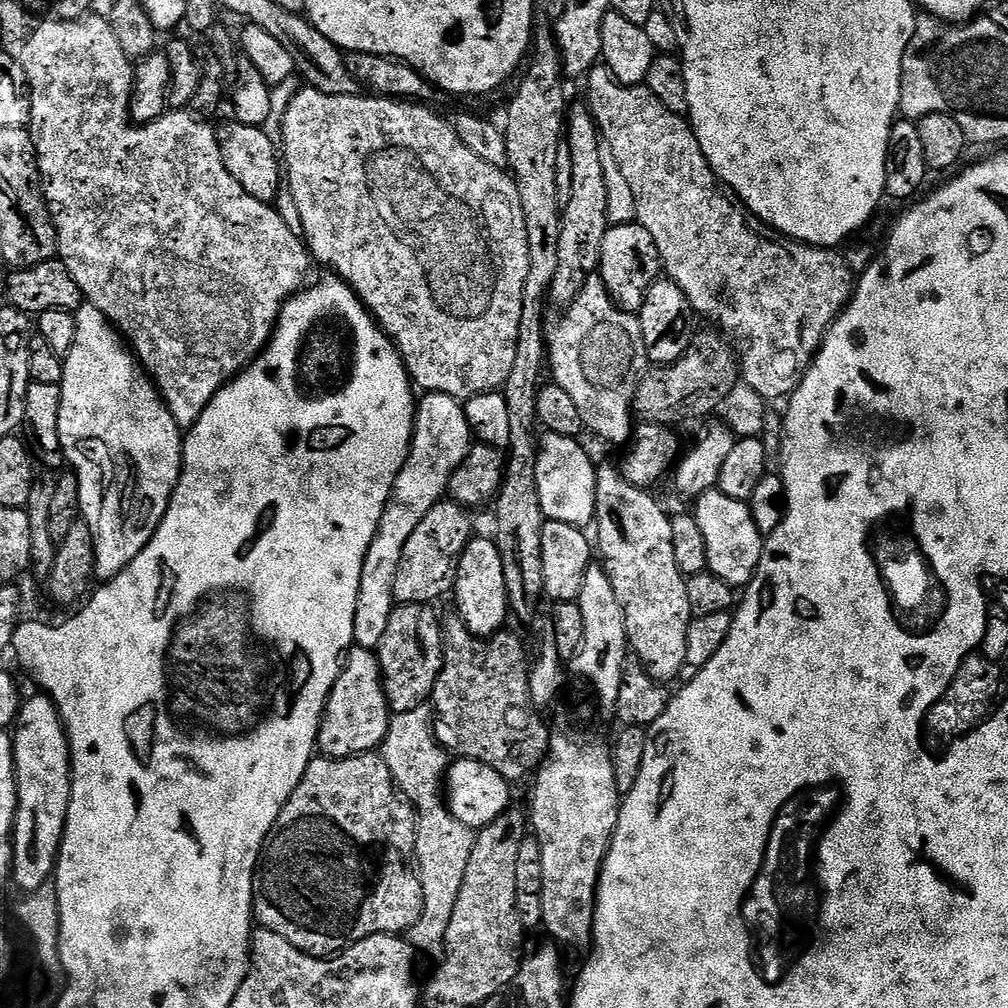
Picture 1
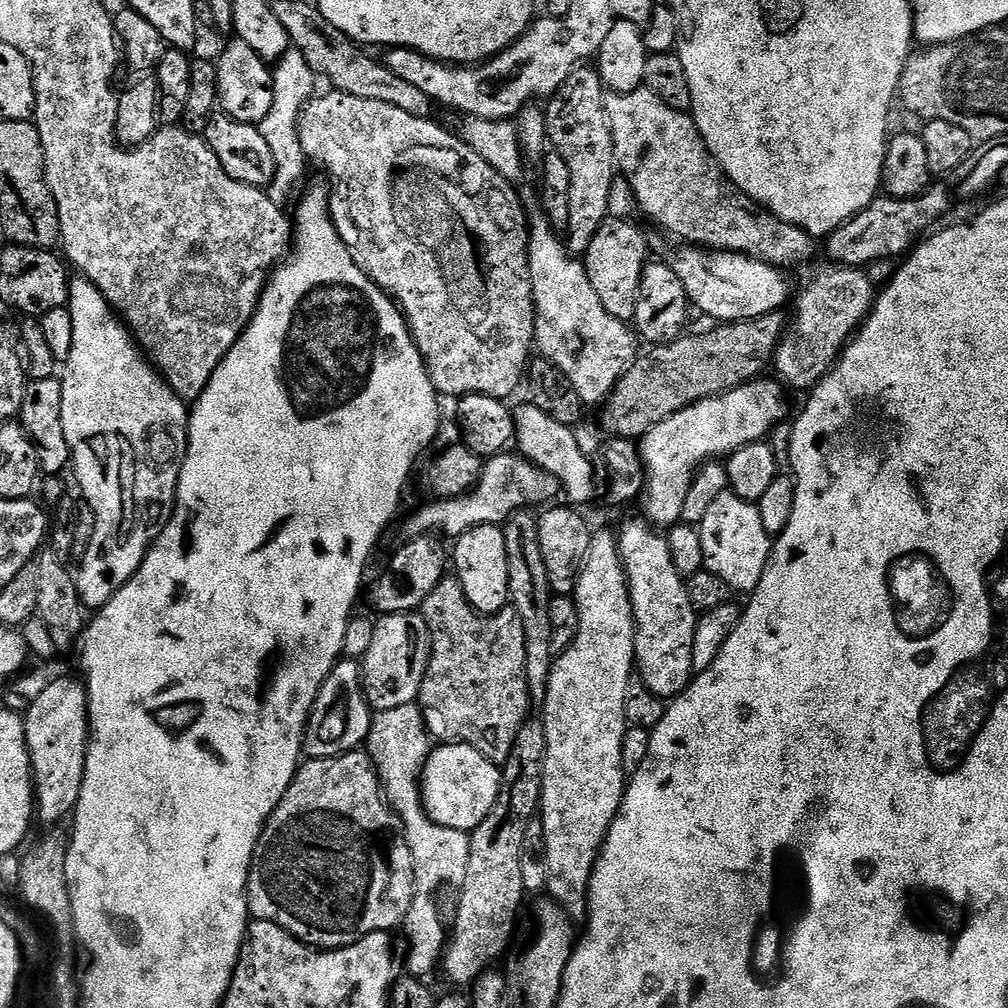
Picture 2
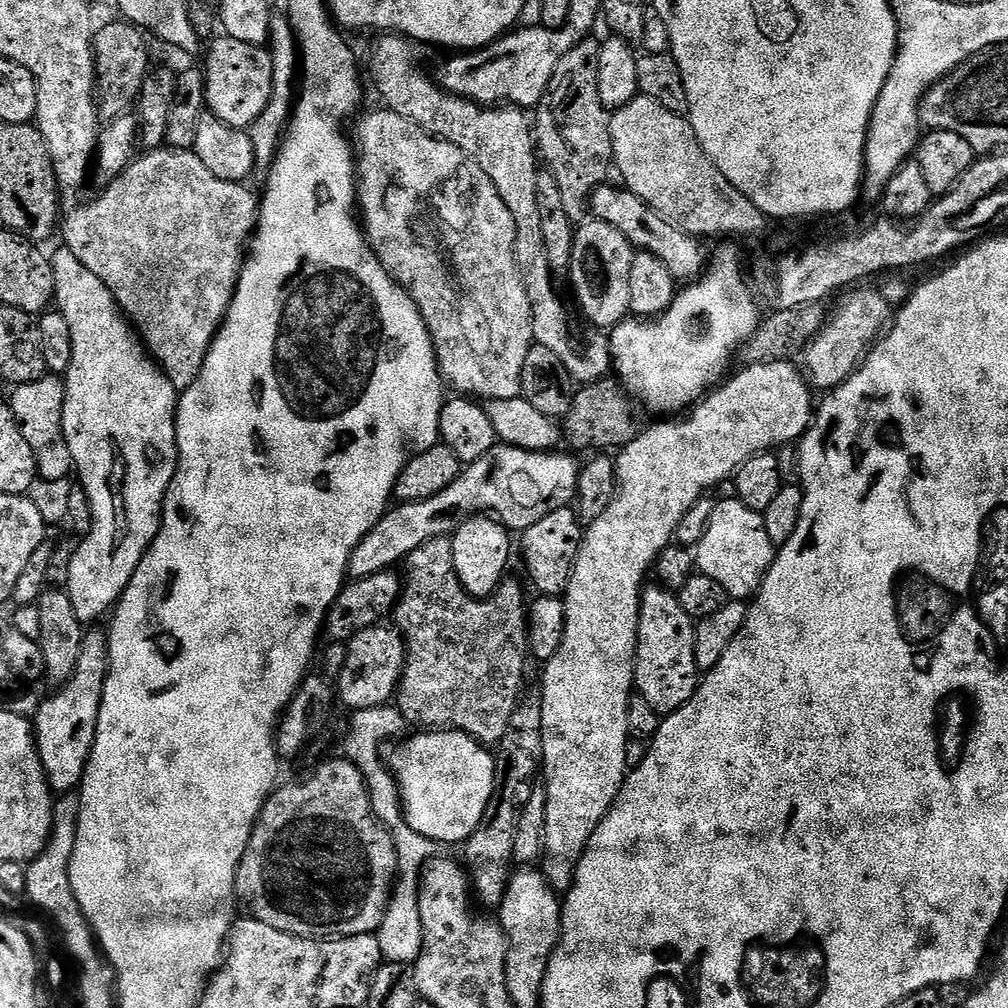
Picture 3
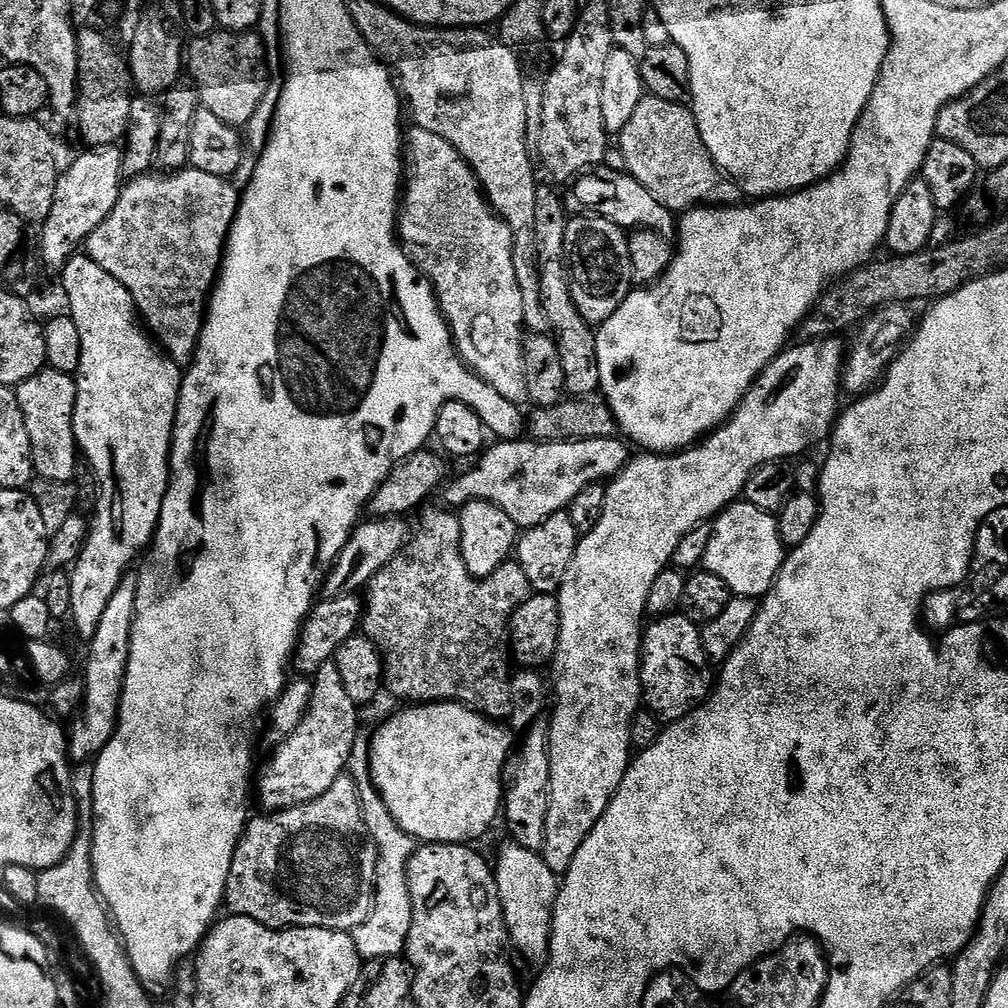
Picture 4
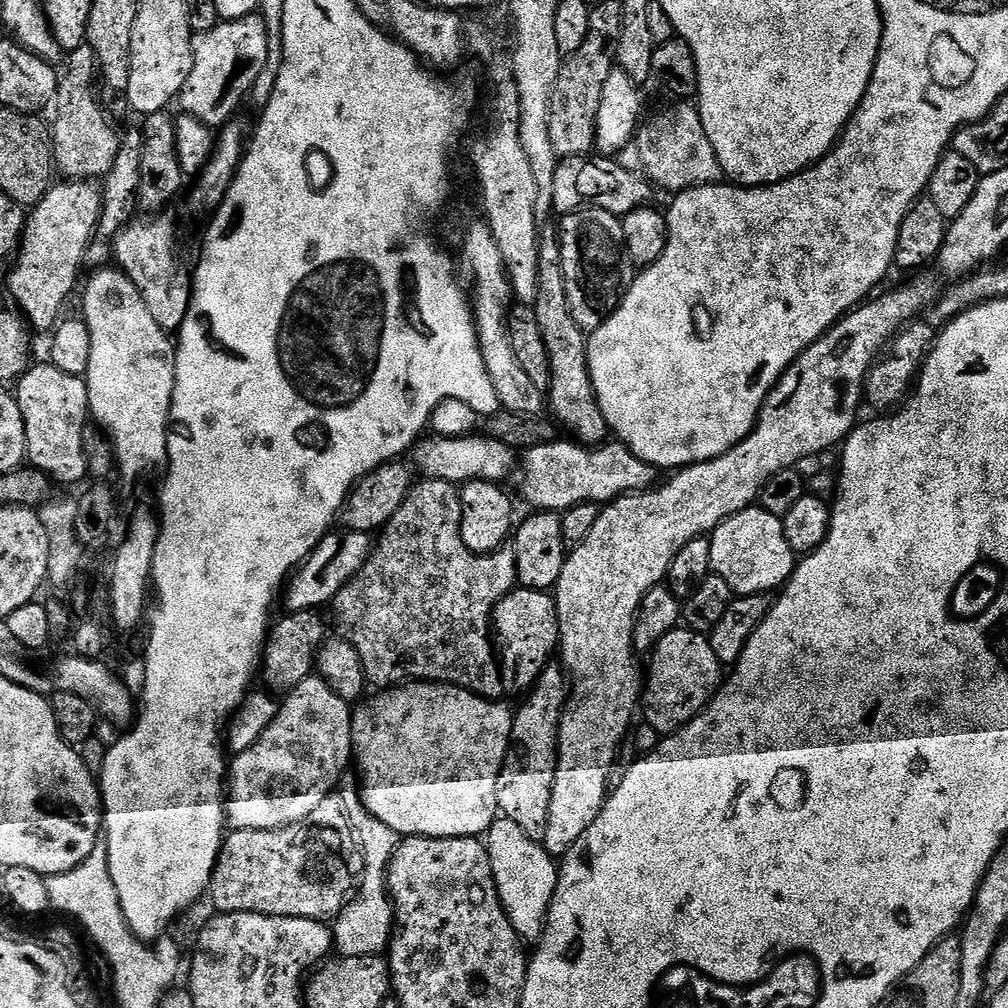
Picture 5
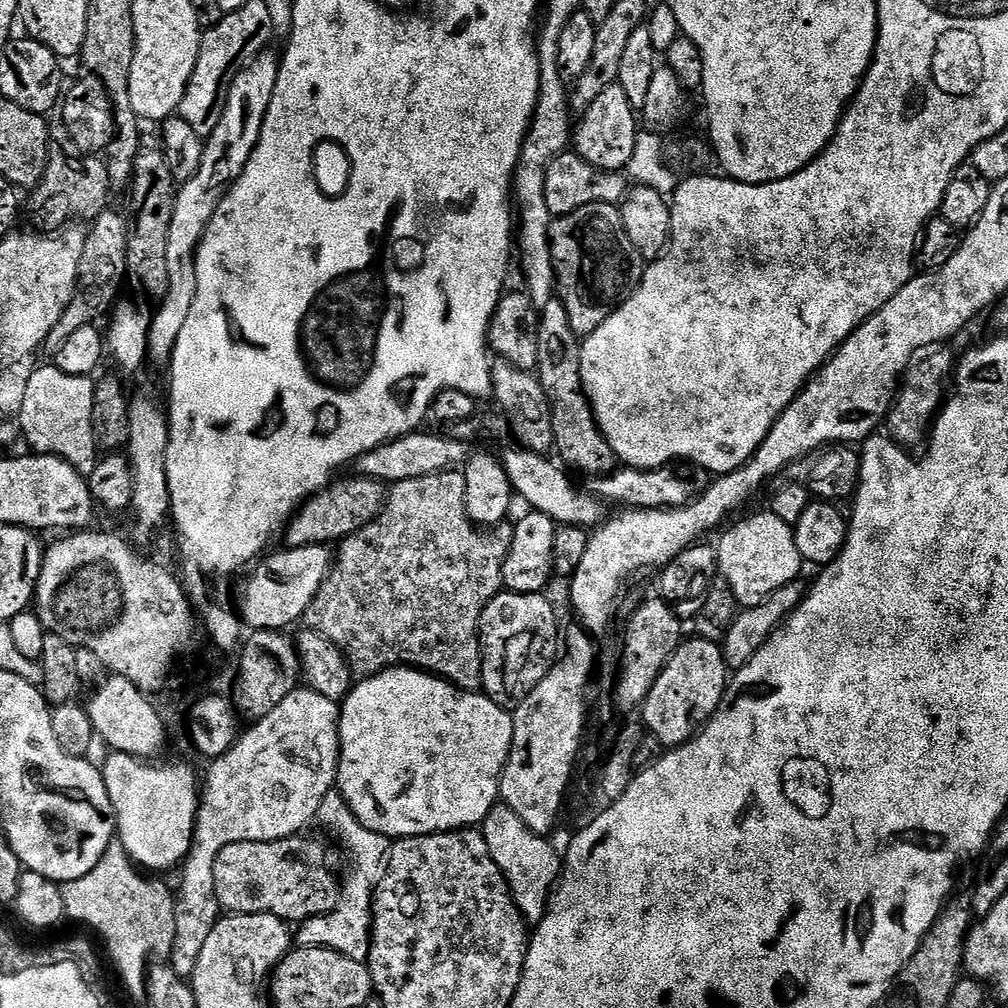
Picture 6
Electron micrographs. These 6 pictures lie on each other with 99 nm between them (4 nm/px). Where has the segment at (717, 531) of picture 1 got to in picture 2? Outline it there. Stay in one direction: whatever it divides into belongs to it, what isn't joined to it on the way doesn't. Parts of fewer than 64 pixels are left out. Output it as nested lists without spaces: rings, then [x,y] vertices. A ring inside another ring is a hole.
[[[726,490],[718,494],[718,498],[714,498],[710,510],[706,510],[706,518],[702,518],[698,525],[698,531],[704,568],[726,582],[733,593],[752,593],[758,582],[762,582],[762,574],[768,565],[768,555],[772,552],[774,543],[773,537],[766,534],[766,526],[762,526],[759,507],[746,503]]]

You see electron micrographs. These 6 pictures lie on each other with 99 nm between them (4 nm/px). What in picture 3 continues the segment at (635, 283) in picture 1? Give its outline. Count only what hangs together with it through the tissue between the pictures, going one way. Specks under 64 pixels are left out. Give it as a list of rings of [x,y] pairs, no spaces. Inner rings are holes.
[[[595,218],[585,219],[577,227],[570,269],[572,288],[585,314],[600,328],[611,330],[629,319],[632,311],[630,262],[633,255],[632,243],[625,238],[622,230]]]

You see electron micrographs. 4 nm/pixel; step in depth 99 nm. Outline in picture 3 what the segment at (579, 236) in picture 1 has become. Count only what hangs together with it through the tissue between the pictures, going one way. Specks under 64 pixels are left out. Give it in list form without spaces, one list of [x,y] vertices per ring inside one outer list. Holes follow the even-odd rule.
[[[592,39],[579,40],[574,50],[558,62],[550,86],[534,112],[534,143],[539,159],[543,163],[545,160],[547,171],[554,174],[558,190],[562,190],[566,214],[573,222],[583,221],[589,215],[593,190],[609,179],[608,171],[611,173],[614,168],[610,112],[598,98],[601,41]]]

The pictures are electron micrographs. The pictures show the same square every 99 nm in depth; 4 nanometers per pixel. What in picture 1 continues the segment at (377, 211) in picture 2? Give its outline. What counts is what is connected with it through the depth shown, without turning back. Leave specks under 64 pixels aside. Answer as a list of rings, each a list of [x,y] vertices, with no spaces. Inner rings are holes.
[[[304,86],[297,92],[296,97],[290,102],[286,110],[286,118],[282,126],[284,142],[282,145],[282,164],[286,169],[286,188],[291,192],[294,202],[298,202],[298,214],[302,214],[302,226],[304,227],[303,239],[306,247],[315,263],[329,264],[331,271],[346,281],[356,291],[360,300],[368,307],[369,312],[375,318],[380,329],[392,339],[396,349],[400,352],[404,364],[408,367],[408,374],[412,377],[413,385],[425,393],[441,392],[447,396],[455,396],[457,400],[466,402],[472,396],[481,396],[484,392],[495,392],[503,389],[506,378],[510,378],[510,366],[514,366],[514,350],[518,346],[518,322],[522,322],[522,290],[526,286],[526,274],[530,270],[530,246],[526,238],[526,218],[522,218],[522,202],[518,202],[518,190],[511,175],[503,168],[495,168],[489,162],[478,158],[477,154],[471,152],[462,144],[458,134],[447,119],[435,116],[425,105],[420,102],[401,102],[391,98],[381,98],[375,94],[357,94],[354,96],[328,96],[320,93],[316,88]]]

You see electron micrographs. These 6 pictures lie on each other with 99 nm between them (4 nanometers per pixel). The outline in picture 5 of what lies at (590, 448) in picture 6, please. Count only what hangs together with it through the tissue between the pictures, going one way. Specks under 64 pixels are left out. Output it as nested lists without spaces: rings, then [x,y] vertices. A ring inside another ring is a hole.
[[[545,231],[540,238],[538,258],[540,285],[534,305],[538,326],[542,326],[542,338],[546,341],[546,352],[550,354],[552,382],[547,389],[546,400],[550,405],[550,412],[552,408],[551,415],[555,421],[562,428],[564,426],[569,432],[567,435],[575,443],[599,446],[609,439],[610,429],[606,422],[606,414],[602,414],[602,406],[596,397],[594,382],[590,378],[588,336],[580,329],[580,324],[572,313],[572,304],[568,301],[569,281],[566,279],[564,265],[560,258],[560,241],[557,233],[552,232]]]

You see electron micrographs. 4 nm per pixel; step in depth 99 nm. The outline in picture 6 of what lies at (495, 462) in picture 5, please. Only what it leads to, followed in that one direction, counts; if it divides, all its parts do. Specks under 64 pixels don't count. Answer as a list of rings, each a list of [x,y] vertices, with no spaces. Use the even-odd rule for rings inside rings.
[[[424,431],[407,432],[405,436],[400,436],[397,440],[391,440],[366,454],[362,454],[359,460],[355,461],[355,471],[359,475],[368,476],[371,480],[378,480],[385,486],[391,486],[410,478],[446,472],[453,466],[463,465],[467,461],[470,455],[467,443],[443,434],[435,436],[432,432]],[[511,446],[502,452],[502,461],[506,474],[512,483],[512,491],[528,503],[534,512],[541,512],[555,520],[557,525],[573,524],[592,530],[604,523],[606,519],[605,501],[591,491],[576,488],[573,477],[559,463],[548,461],[547,455],[531,452],[528,448]]]

